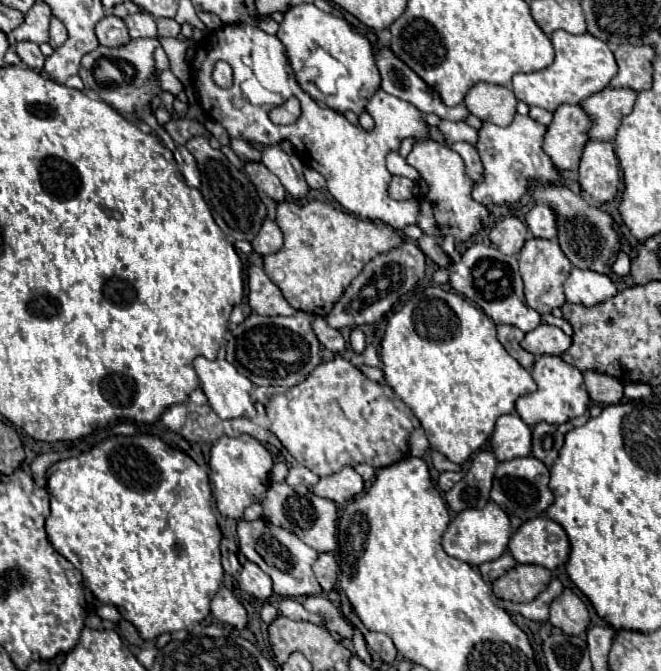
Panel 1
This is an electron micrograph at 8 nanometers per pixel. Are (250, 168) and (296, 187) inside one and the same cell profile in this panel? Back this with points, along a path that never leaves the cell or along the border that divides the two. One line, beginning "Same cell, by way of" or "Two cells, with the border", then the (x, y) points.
Two cells, with the border (262, 162), (263, 165), (265, 165), (265, 167), (269, 169), (269, 171), (272, 171), (281, 180), (283, 187), (285, 187), (286, 194)

